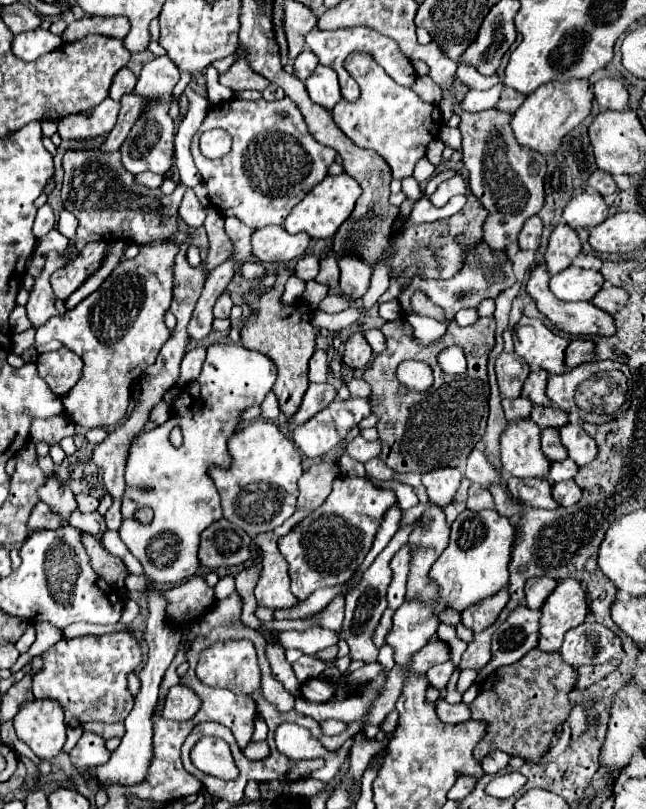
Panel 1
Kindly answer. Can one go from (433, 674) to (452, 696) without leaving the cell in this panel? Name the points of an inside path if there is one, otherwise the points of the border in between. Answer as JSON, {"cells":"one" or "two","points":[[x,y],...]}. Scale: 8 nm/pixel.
{"cells":"two","points":[[443,692],[447,688],[448,682],[450,681],[450,678],[452,677],[452,674],[456,669]]}

